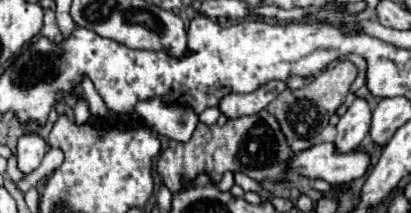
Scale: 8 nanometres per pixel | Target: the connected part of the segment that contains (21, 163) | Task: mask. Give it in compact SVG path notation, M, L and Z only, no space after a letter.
M26 134L18 140L16 158L18 158L18 168L24 174L30 174L32 170L36 170L44 154L46 154L46 142L38 134Z

